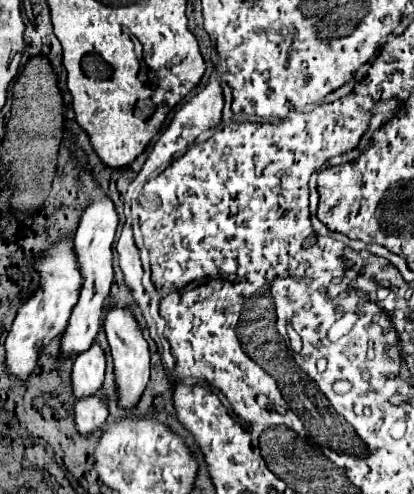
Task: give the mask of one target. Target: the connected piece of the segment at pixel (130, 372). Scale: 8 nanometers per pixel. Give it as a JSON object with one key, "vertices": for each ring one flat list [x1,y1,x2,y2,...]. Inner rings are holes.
{"vertices":[[116,303,108,305,108,311,102,319,112,357,114,357,114,375,116,375,116,385,118,385,118,395,120,395,120,405,124,407,134,407,148,383,150,377,150,353,148,353,148,343,142,337,142,329,138,321,134,319,132,311,126,307,120,307]]}

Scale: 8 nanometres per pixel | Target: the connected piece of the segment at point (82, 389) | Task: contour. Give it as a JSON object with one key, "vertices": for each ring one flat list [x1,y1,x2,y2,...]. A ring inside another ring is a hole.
{"vertices":[[98,341,84,353,78,353,72,367,72,389,76,397,100,391,104,381,104,351]]}

